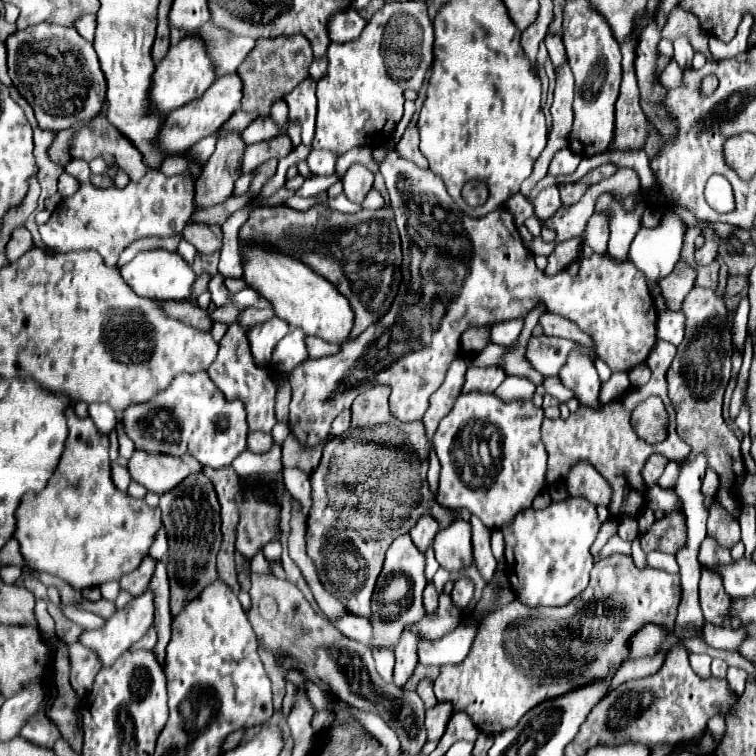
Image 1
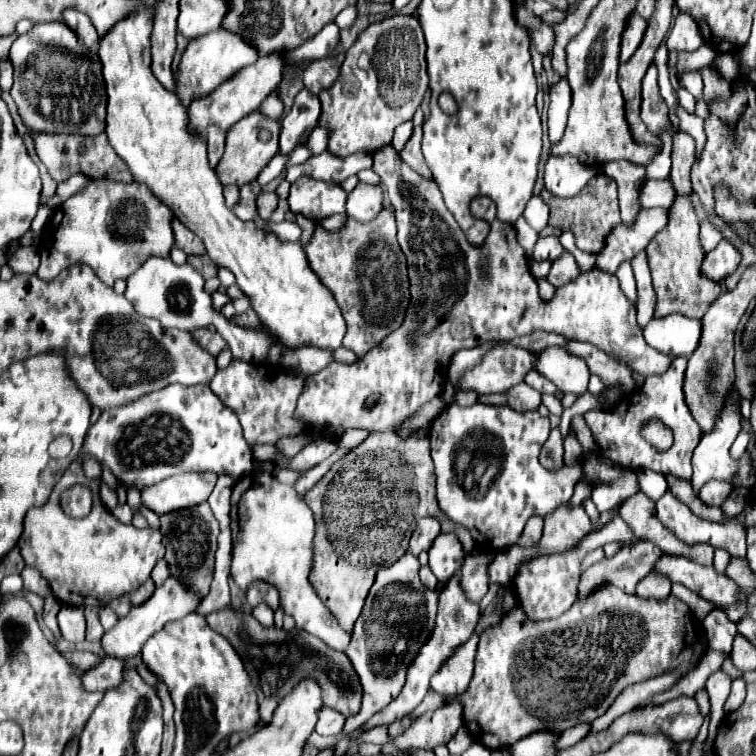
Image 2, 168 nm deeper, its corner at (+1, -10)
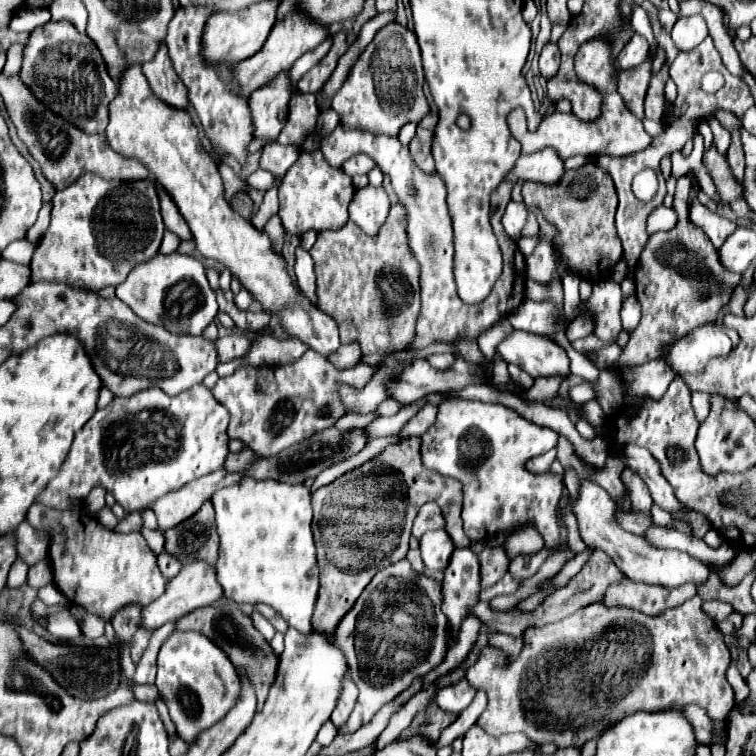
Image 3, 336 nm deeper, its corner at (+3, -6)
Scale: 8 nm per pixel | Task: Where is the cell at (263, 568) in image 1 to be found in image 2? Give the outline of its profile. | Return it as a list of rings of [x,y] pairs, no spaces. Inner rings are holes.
[[[261,601],[261,603],[253,609],[253,615],[255,615],[263,625],[273,625],[273,609],[271,609],[265,601]]]

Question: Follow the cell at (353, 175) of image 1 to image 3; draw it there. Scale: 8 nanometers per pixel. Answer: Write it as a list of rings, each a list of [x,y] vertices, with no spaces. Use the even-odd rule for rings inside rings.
[[[363,187],[355,191],[349,205],[349,219],[367,235],[377,235],[389,215],[389,197],[383,187]]]

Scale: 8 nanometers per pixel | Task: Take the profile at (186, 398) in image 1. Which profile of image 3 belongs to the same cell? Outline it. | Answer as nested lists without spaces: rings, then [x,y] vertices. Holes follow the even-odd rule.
[[[203,385],[175,397],[159,391],[159,387],[131,397],[115,397],[75,435],[63,467],[37,495],[35,503],[67,511],[83,505],[93,487],[103,487],[107,493],[113,493],[125,513],[143,509],[189,481],[223,467],[229,455],[227,423],[227,409],[215,403],[211,391]]]

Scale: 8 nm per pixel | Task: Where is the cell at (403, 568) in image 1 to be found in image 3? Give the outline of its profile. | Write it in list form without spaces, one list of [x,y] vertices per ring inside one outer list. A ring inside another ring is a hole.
[[[407,559],[393,563],[379,571],[371,583],[365,587],[365,591],[359,595],[351,611],[343,615],[335,629],[335,641],[339,643],[339,649],[343,651],[347,665],[349,665],[349,675],[359,687],[359,699],[357,705],[347,719],[347,723],[339,729],[339,733],[351,733],[357,731],[361,725],[367,725],[375,713],[395,699],[399,693],[411,687],[411,683],[417,677],[427,675],[433,671],[437,665],[443,663],[447,651],[449,651],[449,641],[451,641],[451,627],[447,617],[441,611],[443,595],[441,595],[441,583],[425,573],[413,571],[411,563]]]

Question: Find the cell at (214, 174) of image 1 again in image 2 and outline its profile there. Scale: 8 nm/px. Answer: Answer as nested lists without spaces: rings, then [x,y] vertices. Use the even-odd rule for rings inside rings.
[[[253,111],[251,115],[247,115],[239,123],[235,123],[227,131],[225,153],[223,153],[221,161],[219,161],[219,165],[215,167],[221,185],[237,185],[237,187],[243,187],[243,185],[251,183],[259,175],[259,171],[279,151],[279,129],[281,129],[279,121],[269,119],[269,117],[261,115],[259,111]]]

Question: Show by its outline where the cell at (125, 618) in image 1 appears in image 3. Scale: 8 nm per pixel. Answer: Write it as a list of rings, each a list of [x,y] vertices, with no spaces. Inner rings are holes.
[[[195,561],[195,563],[189,563],[181,569],[181,573],[173,579],[169,579],[167,583],[167,591],[155,599],[149,607],[143,609],[141,613],[141,627],[149,629],[149,631],[155,631],[159,629],[163,623],[169,623],[169,621],[177,621],[181,619],[183,615],[199,609],[199,607],[209,607],[209,605],[215,605],[219,599],[223,597],[223,587],[219,585],[217,581],[217,571],[213,565],[205,563],[205,561]]]

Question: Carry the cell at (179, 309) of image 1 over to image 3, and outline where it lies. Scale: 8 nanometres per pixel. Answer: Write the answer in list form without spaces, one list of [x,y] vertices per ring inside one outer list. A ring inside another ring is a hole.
[[[237,333],[227,335],[227,337],[221,337],[215,343],[219,347],[219,361],[221,363],[233,361],[237,357],[243,357],[251,349],[251,341],[247,337],[243,337],[243,335],[237,335]]]

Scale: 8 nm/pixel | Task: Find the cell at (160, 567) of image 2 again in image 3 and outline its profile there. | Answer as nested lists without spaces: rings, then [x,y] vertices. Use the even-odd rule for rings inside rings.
[[[163,551],[163,553],[159,555],[159,559],[157,559],[157,565],[159,565],[161,573],[163,573],[167,579],[175,577],[175,575],[181,571],[181,567],[183,567],[183,565],[179,563],[179,559],[177,559],[175,555],[167,553],[167,551]]]

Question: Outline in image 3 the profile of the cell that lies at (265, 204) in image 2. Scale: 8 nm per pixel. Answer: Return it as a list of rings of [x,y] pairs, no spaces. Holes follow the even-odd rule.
[[[273,215],[273,217],[269,219],[269,223],[265,225],[265,233],[269,235],[269,239],[271,239],[275,251],[281,253],[281,251],[283,251],[283,243],[285,243],[285,231],[283,231],[283,227],[281,227],[277,215]]]

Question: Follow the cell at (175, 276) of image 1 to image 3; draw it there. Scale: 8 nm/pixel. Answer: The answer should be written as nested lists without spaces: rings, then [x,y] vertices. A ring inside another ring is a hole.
[[[177,251],[171,255],[157,253],[153,259],[137,265],[115,293],[143,321],[179,335],[201,335],[217,315],[215,293],[209,287],[203,263]]]

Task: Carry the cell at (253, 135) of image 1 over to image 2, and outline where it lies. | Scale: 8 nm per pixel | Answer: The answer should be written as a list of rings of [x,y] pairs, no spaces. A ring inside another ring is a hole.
[[[303,145],[303,147],[299,147],[297,151],[293,151],[291,155],[289,155],[289,159],[287,159],[287,167],[293,167],[293,165],[299,165],[299,163],[303,163],[305,159],[309,159],[311,157],[311,151]]]

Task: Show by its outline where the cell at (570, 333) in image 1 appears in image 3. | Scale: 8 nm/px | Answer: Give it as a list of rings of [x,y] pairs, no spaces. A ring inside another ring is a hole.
[[[663,359],[645,363],[643,367],[623,369],[621,373],[629,387],[627,395],[649,395],[651,399],[661,399],[669,383],[677,377],[677,373]]]

